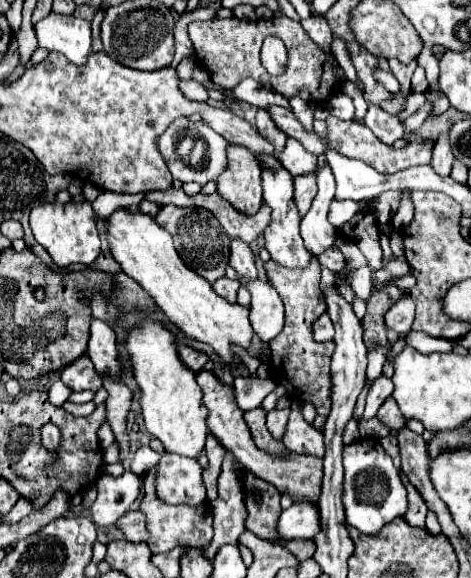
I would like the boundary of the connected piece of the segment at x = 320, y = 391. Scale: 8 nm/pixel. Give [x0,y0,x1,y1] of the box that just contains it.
[265,257,335,415]

